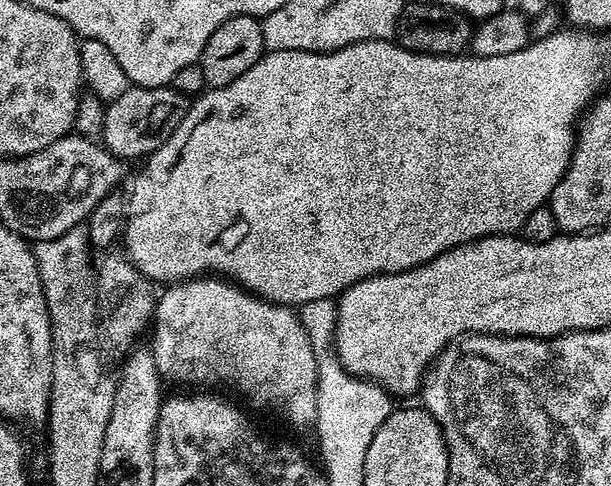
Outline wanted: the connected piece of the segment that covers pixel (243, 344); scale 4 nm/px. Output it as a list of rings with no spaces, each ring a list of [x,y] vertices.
[[[202,275],[191,277],[187,281],[179,281],[168,286],[169,289],[157,298],[157,311],[155,320],[151,326],[153,342],[151,348],[155,355],[157,369],[166,382],[178,381],[185,387],[217,387],[213,385],[226,385],[229,389],[234,389],[241,397],[246,397],[257,409],[274,409],[277,413],[282,413],[293,425],[312,426],[317,420],[317,356],[311,347],[311,339],[303,327],[300,316],[290,306],[280,305],[274,301],[268,301],[250,293],[247,289],[242,289],[236,281],[226,279],[220,275]]]

